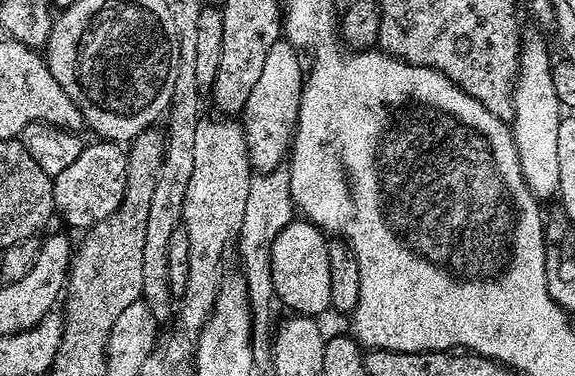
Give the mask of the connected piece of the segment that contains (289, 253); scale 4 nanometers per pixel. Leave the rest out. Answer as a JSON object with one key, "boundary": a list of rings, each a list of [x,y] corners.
{"boundary":[[[293,219],[279,231],[270,247],[271,279],[275,297],[294,314],[314,319],[331,309],[331,263],[326,234],[304,219]]]}

